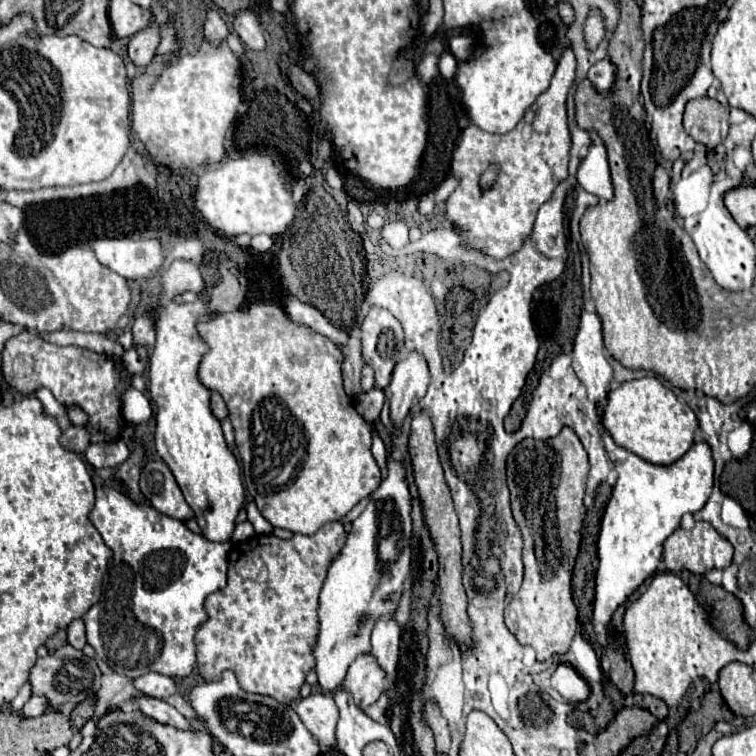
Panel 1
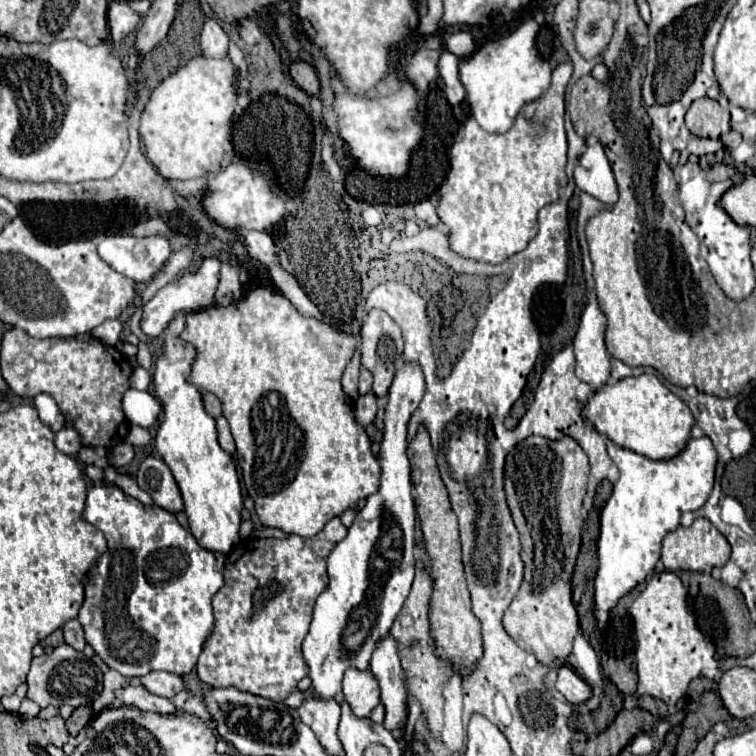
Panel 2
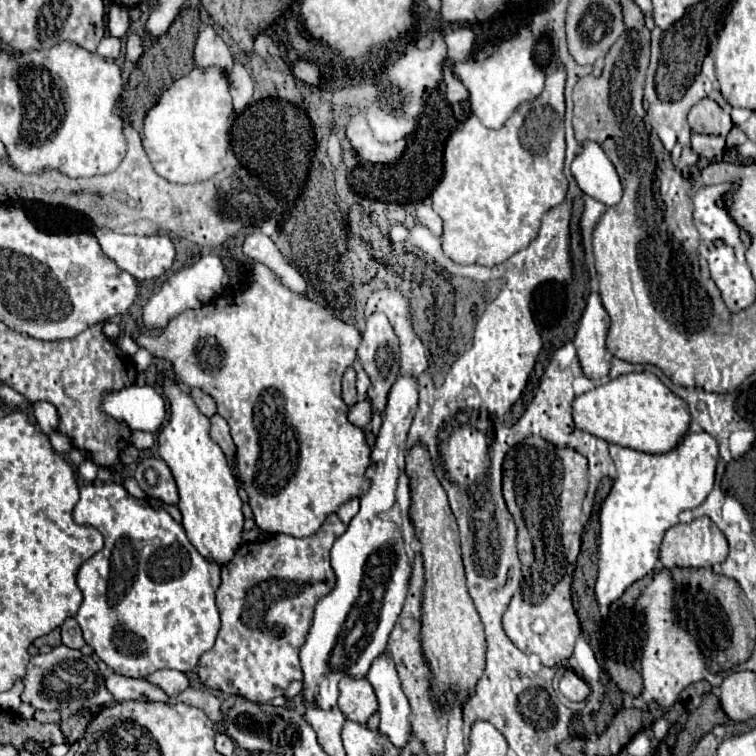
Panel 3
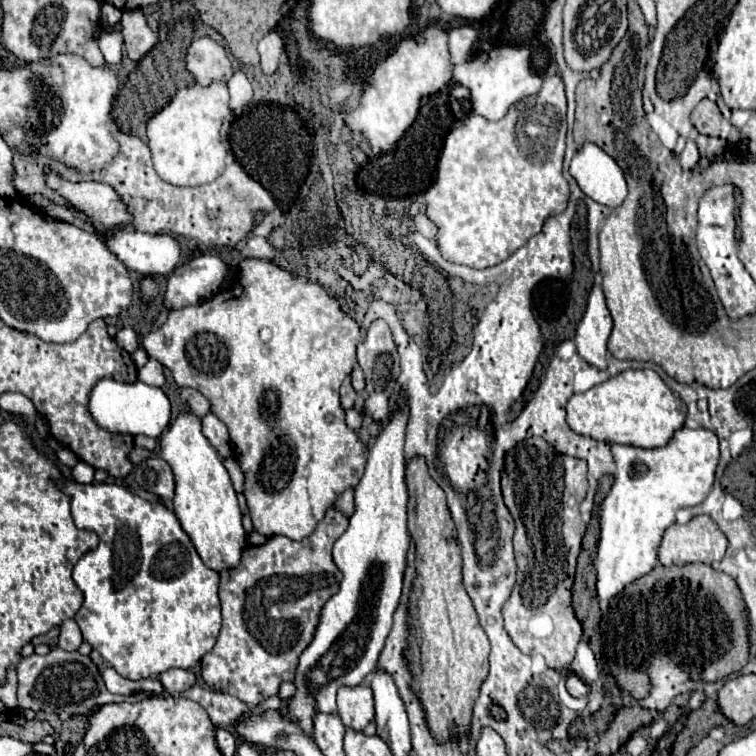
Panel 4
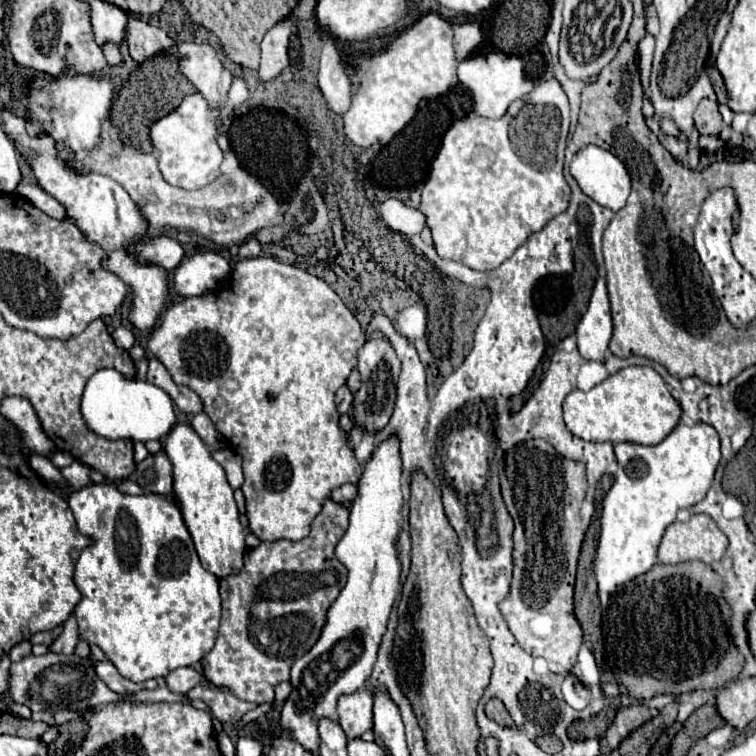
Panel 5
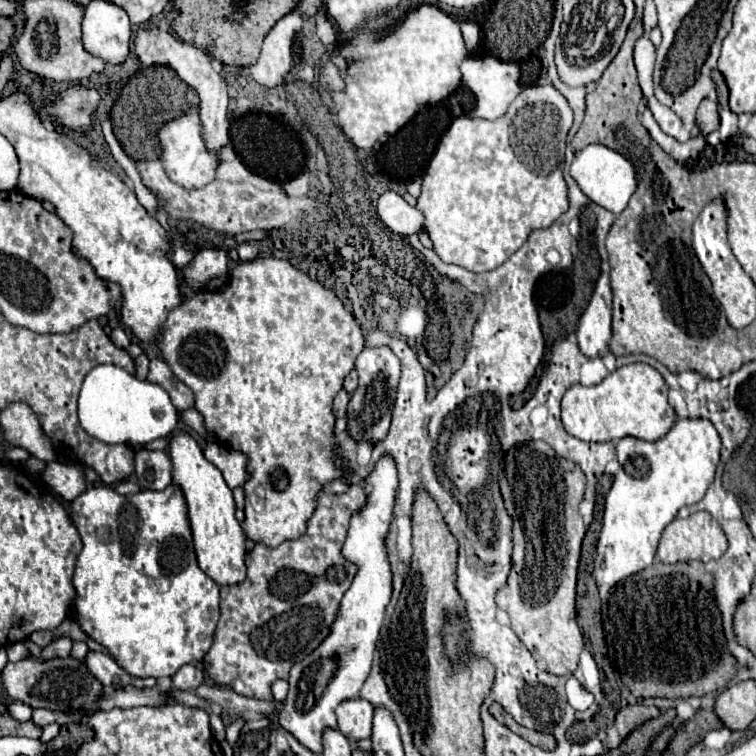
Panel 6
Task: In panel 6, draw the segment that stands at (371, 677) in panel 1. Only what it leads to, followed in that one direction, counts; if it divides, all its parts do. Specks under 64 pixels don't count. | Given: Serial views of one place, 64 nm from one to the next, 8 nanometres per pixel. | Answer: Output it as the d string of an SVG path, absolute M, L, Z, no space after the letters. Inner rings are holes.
M352 698L344 700L336 708L338 716L338 730L352 742L368 738L372 730L372 714L374 708L364 698Z

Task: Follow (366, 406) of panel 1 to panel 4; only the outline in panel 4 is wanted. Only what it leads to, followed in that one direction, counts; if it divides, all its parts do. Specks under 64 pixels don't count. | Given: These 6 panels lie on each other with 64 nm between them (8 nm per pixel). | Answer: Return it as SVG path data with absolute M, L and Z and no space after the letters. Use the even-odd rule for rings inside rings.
M352 408L345 413L345 422L349 428L354 428L355 431L359 430L362 425L363 412L358 408Z

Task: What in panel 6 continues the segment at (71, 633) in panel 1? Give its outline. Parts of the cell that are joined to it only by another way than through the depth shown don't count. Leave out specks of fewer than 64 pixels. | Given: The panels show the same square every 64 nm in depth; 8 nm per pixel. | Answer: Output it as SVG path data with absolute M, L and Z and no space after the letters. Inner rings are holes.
M62 636L58 640L54 640L52 644L48 644L40 658L42 660L50 660L50 658L64 658L64 656L70 656L70 650L72 650L72 638L70 636Z

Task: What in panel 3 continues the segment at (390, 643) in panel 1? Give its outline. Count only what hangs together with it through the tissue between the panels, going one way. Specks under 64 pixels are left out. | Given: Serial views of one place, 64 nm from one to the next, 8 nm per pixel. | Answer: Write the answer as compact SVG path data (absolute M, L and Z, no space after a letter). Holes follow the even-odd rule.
M382 652L370 666L366 676L378 696L378 714L380 714L380 732L386 734L394 746L404 748L408 744L408 698L402 692L402 684L394 666L394 660L388 652Z

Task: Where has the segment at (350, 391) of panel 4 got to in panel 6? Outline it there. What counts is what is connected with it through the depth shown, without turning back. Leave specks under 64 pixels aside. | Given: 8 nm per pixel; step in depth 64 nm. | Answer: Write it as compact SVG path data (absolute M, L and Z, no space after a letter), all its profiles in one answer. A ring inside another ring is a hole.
M340 390L334 398L334 414L336 418L344 418L346 416L346 406L348 406L348 392Z

